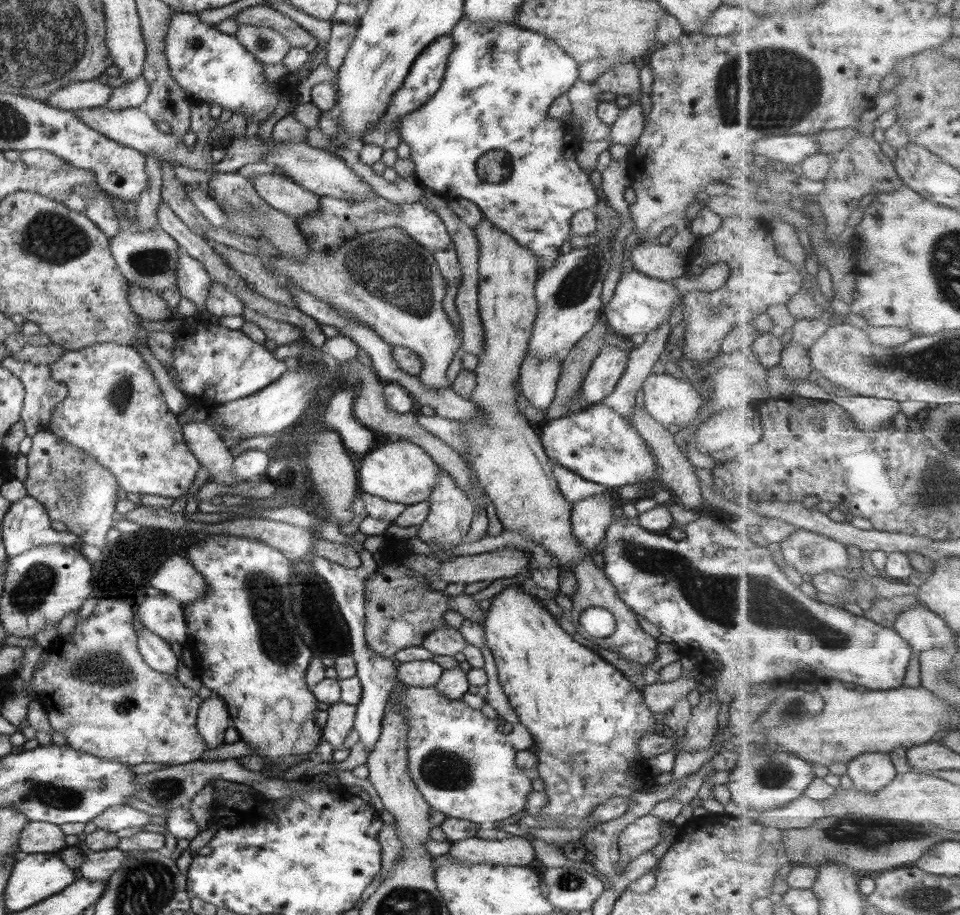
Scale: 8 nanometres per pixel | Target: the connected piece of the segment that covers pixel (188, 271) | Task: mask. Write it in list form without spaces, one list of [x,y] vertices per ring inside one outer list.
[[[178,248],[177,287],[184,298],[193,301],[203,313],[213,280],[203,264]]]

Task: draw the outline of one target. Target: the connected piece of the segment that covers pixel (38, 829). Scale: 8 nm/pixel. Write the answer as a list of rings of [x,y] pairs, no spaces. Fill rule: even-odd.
[[[28,821],[22,829],[19,850],[26,853],[60,852],[65,847],[64,832],[57,824]]]

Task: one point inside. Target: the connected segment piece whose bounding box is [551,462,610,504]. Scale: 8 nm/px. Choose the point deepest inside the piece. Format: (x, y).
(574, 488)

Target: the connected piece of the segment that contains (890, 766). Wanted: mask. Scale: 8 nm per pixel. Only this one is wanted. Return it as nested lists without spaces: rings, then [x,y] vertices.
[[[869,752],[848,764],[848,774],[854,787],[866,794],[884,790],[900,774],[892,753]]]

